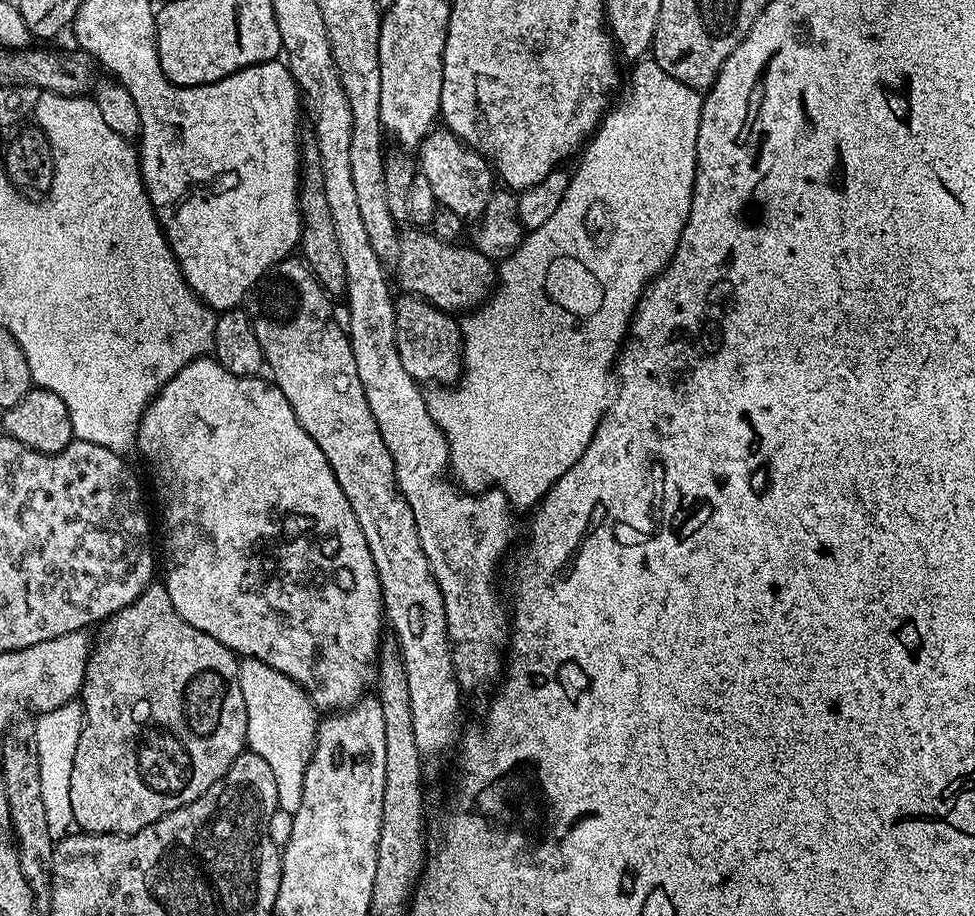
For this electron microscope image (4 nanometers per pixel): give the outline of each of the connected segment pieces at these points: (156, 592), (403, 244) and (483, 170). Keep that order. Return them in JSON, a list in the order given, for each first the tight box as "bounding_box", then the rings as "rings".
[{"bounding_box":[70,582,248,834],"rings":[[[153,582],[148,585],[130,606],[118,610],[113,616],[103,621],[104,633],[100,641],[95,641],[92,653],[88,655],[88,665],[84,675],[82,703],[84,706],[84,725],[82,738],[78,738],[78,750],[74,750],[74,770],[70,770],[70,807],[74,810],[74,825],[81,832],[99,834],[131,834],[158,822],[166,814],[194,802],[214,782],[218,782],[230,770],[230,766],[246,750],[248,735],[246,734],[246,698],[242,698],[242,686],[238,686],[238,670],[240,660],[235,652],[230,651],[218,638],[210,638],[210,634],[202,634],[198,626],[190,626],[178,610],[174,610],[174,602],[170,602],[170,594],[163,583]]]},{"bounding_box":[394,230,498,314],"rings":[[[412,230],[416,232],[404,232],[400,237],[400,256],[396,259],[394,271],[400,278],[400,284],[405,293],[420,296],[426,302],[430,302],[436,308],[449,314],[464,314],[484,303],[493,291],[498,280],[498,268],[491,260],[487,260],[474,246],[463,248],[463,243],[447,244],[439,240],[428,230]]]},{"bounding_box":[418,126,494,222],"rings":[[[443,126],[429,132],[418,149],[418,172],[429,180],[439,207],[450,210],[465,222],[472,222],[483,216],[494,191],[494,169],[484,157],[461,142],[453,132]]]}]

